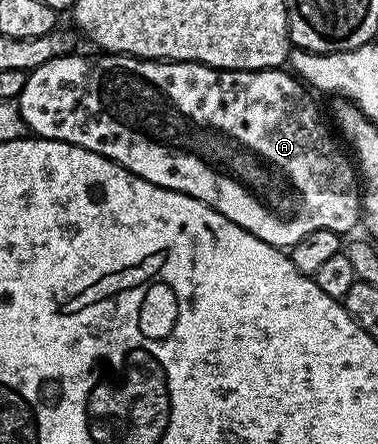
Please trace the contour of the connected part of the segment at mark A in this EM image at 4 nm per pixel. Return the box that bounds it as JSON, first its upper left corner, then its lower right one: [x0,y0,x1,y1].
[17,52,361,248]

